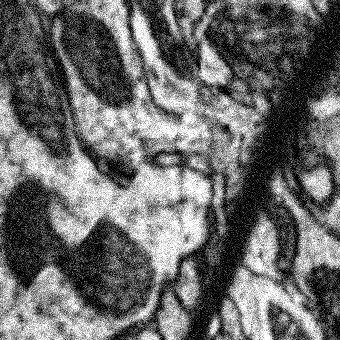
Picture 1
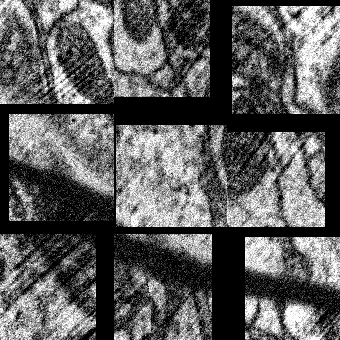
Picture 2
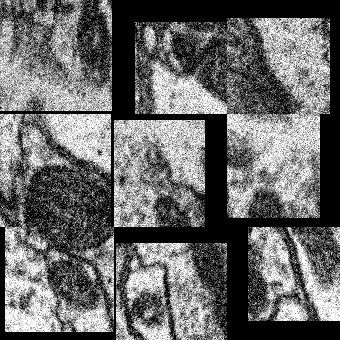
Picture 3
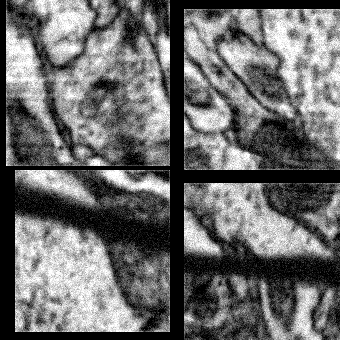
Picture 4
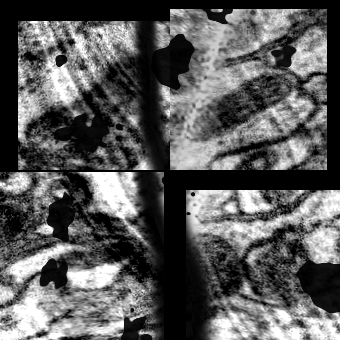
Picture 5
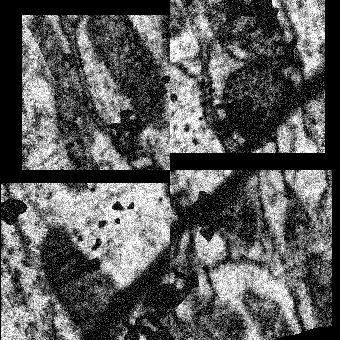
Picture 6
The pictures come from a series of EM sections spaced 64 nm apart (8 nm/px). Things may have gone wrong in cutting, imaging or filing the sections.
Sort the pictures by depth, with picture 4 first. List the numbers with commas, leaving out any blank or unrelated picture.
4, 3, 5, 6, 2, 1

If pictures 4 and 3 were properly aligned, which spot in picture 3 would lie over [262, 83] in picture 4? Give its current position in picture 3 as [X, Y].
[75, 286]

